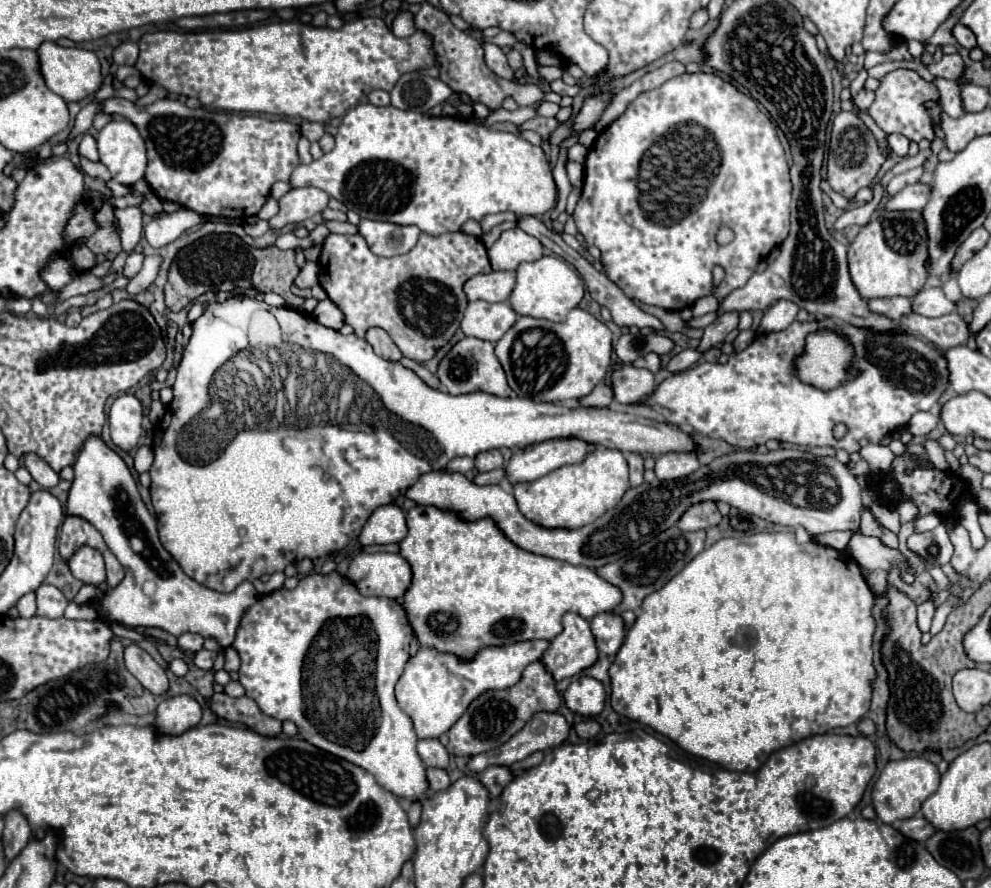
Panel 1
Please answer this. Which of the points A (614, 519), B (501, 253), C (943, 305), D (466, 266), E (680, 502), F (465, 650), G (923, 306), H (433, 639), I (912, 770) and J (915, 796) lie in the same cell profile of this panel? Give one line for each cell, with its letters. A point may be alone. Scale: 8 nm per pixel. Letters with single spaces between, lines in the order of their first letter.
A E
B
C G
D
F H
I J

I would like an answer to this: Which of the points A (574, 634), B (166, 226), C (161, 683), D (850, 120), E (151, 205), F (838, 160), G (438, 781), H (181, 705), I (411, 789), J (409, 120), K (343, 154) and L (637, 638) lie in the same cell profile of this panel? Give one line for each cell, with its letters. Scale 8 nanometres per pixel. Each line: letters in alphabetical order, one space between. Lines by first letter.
A
B
C
D F
E
G
H
I
J K
L

